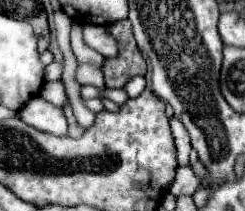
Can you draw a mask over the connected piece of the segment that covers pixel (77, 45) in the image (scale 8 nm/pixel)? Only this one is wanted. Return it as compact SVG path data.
M74 25L72 27L72 53L76 55L76 59L78 59L78 63L96 63L98 67L102 67L102 63L104 63L104 57L100 55L100 53L96 53L94 49L90 49L88 45L84 45L84 41L82 41L82 27L80 25Z

